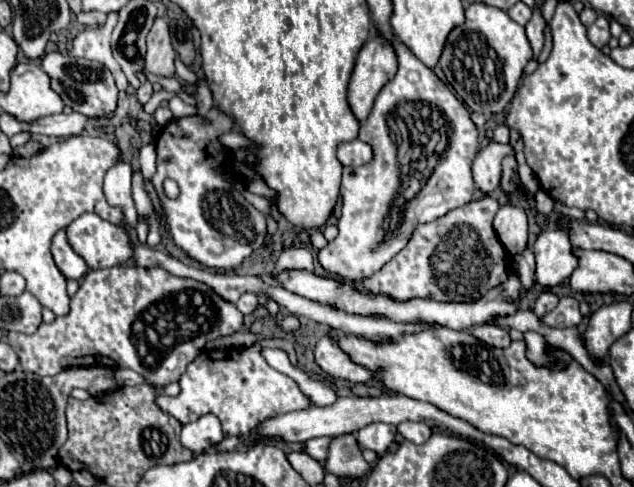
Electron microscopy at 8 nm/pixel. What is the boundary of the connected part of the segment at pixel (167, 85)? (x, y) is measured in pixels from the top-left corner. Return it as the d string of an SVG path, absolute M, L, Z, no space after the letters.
M146 74L147 79L151 83L159 83L163 86L166 91L169 92L176 92L187 104L195 104L195 98L193 96L189 96L187 92L184 92L183 86L179 83L179 80L175 77L172 78L165 78L160 76L155 76L152 74Z

